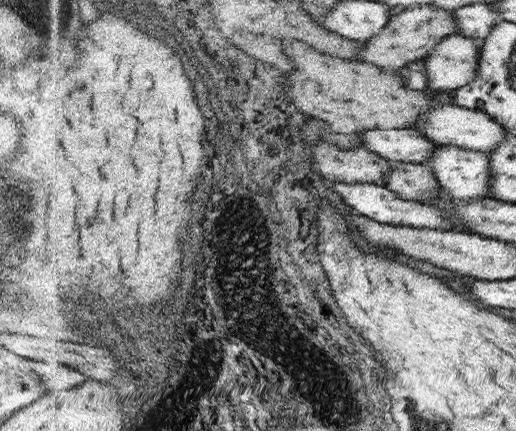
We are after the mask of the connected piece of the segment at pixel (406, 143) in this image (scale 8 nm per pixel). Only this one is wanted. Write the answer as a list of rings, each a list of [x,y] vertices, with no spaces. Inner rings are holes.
[[[368,129],[359,132],[366,150],[388,161],[424,163],[438,147],[436,142],[422,136],[420,131],[408,129]]]

